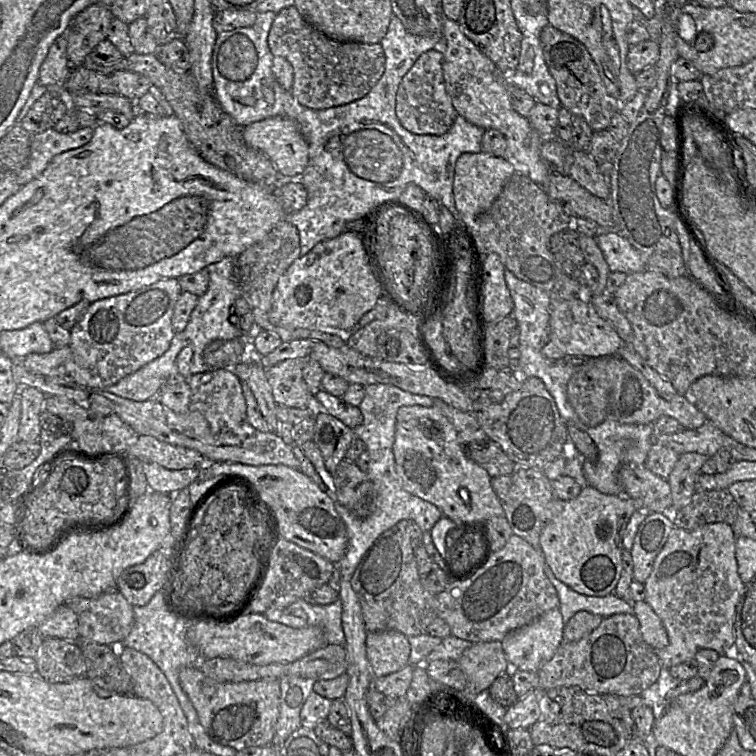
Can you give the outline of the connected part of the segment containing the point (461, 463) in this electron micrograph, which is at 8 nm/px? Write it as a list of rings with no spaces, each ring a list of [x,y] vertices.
[[[403,406],[398,410],[393,454],[403,488],[410,494],[435,505],[444,517],[455,524],[466,525],[475,522],[486,524],[486,521],[492,517],[504,516],[502,500],[497,497],[491,486],[490,475],[465,455],[455,429],[433,406]]]

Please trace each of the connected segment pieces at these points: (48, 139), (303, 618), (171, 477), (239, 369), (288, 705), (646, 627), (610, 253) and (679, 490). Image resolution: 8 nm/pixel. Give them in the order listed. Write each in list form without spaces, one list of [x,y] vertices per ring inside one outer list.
[[[80,127],[69,134],[59,133],[51,128],[31,135],[28,162],[19,172],[15,172],[19,184],[25,185],[39,176],[54,156],[86,145],[91,140],[93,132],[93,127]]]
[[[300,599],[285,608],[268,609],[263,615],[270,621],[292,628],[317,626],[323,631],[325,644],[345,644],[339,599],[328,605],[311,604]]]
[[[143,462],[143,471],[149,490],[164,494],[175,494],[204,473],[199,469],[170,470],[153,462]]]
[[[250,359],[240,361],[231,369],[240,381],[246,383],[250,388],[262,416],[270,426],[270,432],[275,432],[278,423],[277,404],[273,399],[271,386],[266,377],[266,369],[258,362],[251,362]]]
[[[298,676],[279,679],[280,712],[272,745],[280,746],[287,737],[301,726],[300,712],[313,692],[316,680]]]
[[[639,601],[633,603],[633,609],[644,641],[655,650],[666,647],[669,644],[666,629],[651,606],[645,601]]]
[[[602,229],[602,234],[595,239],[610,272],[622,272],[629,275],[647,269],[640,253],[612,229]]]
[[[696,452],[679,455],[667,481],[671,488],[672,510],[679,510],[690,503],[695,491],[695,481],[702,465],[709,457]]]

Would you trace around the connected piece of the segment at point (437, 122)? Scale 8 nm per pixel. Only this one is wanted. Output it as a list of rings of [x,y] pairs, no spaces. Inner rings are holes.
[[[440,48],[421,54],[398,87],[396,116],[400,124],[412,134],[444,134],[458,116],[446,90],[442,64],[443,52]]]

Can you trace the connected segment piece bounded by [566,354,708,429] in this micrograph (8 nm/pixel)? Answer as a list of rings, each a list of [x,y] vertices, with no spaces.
[[[618,354],[579,360],[577,371],[567,384],[566,396],[581,422],[588,427],[607,420],[622,424],[653,424],[658,418],[668,416],[676,419],[683,429],[697,429],[708,421],[684,395],[660,394],[640,371]]]

